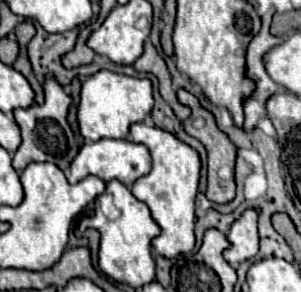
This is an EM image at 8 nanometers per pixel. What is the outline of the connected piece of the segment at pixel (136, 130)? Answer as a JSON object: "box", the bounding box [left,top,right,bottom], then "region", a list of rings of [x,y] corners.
{"box":[130,123,200,259],"region":[[[134,123],[130,127],[130,137],[134,143],[146,145],[152,155],[152,171],[140,177],[132,187],[132,195],[148,205],[152,219],[162,229],[162,233],[152,239],[152,247],[158,251],[158,255],[166,259],[174,259],[178,255],[190,253],[195,246],[194,201],[196,201],[198,177],[200,177],[198,153],[190,145],[176,139],[172,133],[158,127],[148,127],[144,123]]]}

